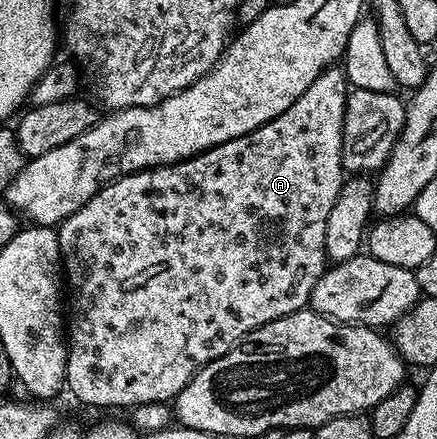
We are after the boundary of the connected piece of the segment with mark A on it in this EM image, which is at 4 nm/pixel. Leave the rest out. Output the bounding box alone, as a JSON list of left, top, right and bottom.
[57,68,347,409]

